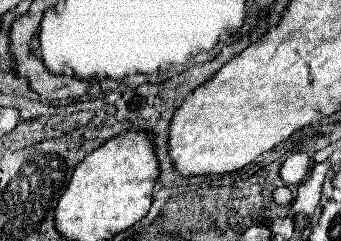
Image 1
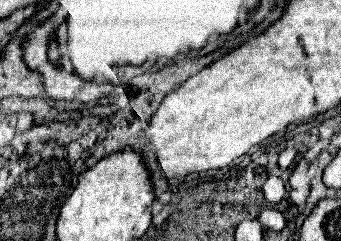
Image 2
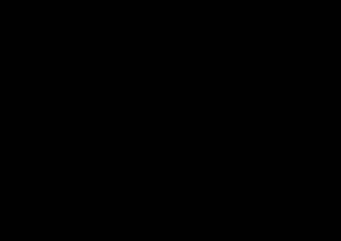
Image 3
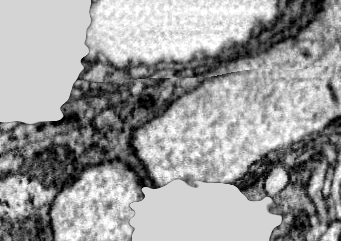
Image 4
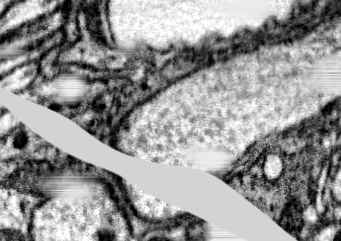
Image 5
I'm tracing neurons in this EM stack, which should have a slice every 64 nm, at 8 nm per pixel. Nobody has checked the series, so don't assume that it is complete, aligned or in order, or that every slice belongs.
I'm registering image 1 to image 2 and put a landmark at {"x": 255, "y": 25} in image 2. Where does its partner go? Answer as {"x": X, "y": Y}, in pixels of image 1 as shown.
{"x": 261, "y": 33}

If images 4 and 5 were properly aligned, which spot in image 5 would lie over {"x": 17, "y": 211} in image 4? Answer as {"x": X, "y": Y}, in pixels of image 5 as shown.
{"x": 3, "y": 219}

